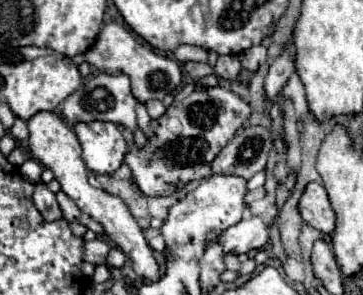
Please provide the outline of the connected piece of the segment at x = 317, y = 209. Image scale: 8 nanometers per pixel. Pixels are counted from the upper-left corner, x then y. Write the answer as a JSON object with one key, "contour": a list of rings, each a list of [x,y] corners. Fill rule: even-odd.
{"contour":[[[309,183],[299,199],[299,215],[313,229],[329,235],[335,227],[335,213],[329,205],[323,185]]]}

